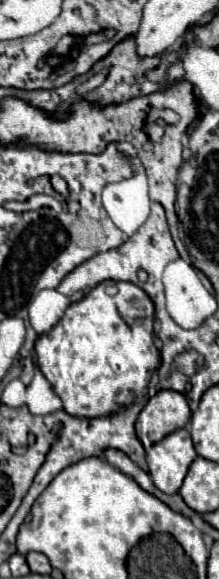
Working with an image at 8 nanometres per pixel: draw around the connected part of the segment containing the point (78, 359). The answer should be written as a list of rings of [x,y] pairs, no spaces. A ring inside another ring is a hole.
[[[102,282],[92,288],[82,300],[72,302],[64,312],[62,320],[46,334],[36,340],[36,362],[46,380],[52,384],[54,392],[60,396],[64,410],[80,418],[98,418],[114,414],[130,406],[136,396],[140,396],[152,374],[160,364],[160,352],[154,346],[154,304],[148,294],[132,282]],[[110,286],[114,286],[116,296],[110,296]]]

